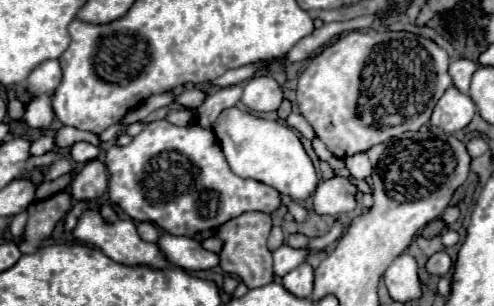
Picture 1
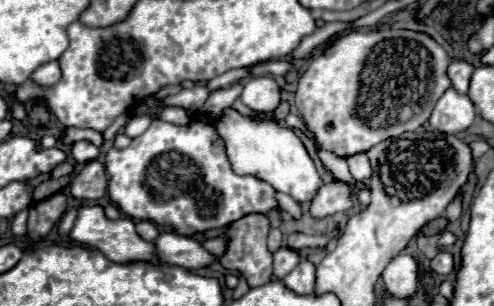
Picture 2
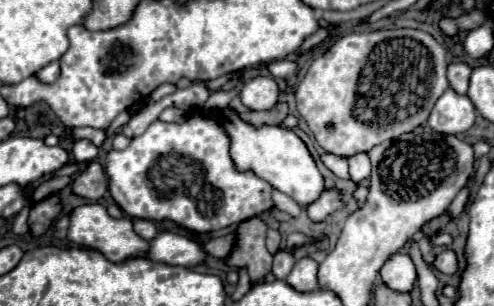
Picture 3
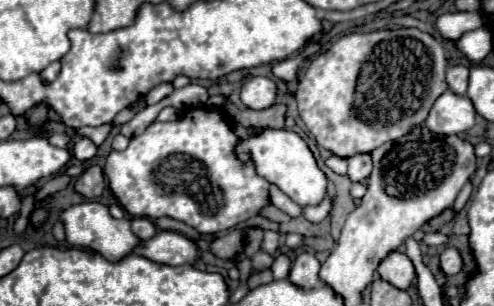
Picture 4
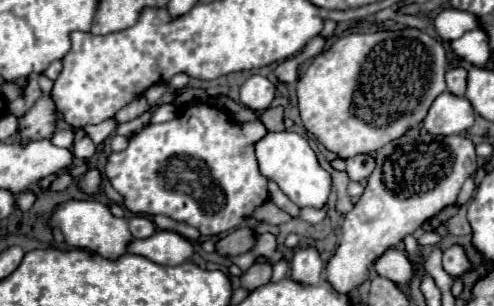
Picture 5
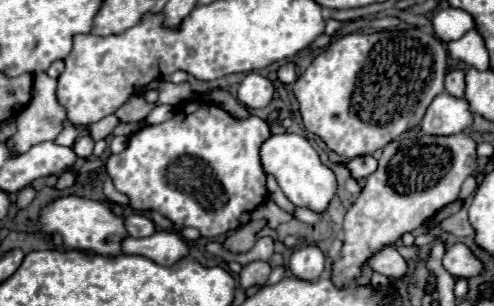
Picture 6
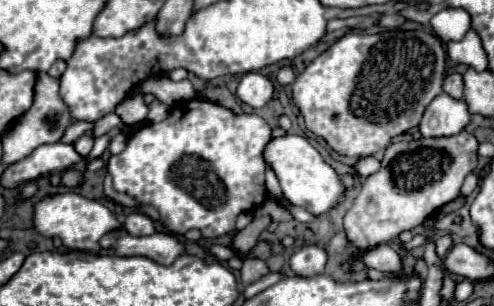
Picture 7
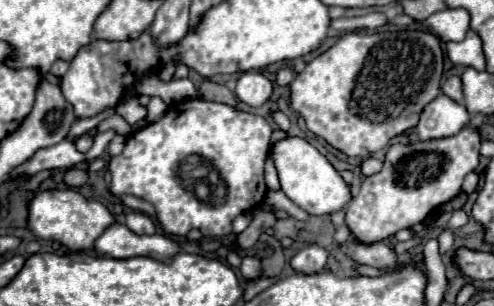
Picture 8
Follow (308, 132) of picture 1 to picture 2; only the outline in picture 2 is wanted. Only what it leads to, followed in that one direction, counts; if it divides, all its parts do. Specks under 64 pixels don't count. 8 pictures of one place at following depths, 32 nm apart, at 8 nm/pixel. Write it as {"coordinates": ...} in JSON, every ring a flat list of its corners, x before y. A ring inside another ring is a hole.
{"coordinates":[[290,113,285,119,285,124,289,128,299,129,299,130,303,131,303,133,307,137,310,137,310,138,313,137,313,134,307,129,304,121,295,114]]}

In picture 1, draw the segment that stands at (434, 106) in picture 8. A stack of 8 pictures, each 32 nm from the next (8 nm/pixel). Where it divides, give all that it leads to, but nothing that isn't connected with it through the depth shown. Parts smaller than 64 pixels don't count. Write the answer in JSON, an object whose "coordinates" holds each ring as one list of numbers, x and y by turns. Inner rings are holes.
{"coordinates":[[450,86,444,92,444,96,436,102,430,122,442,128,444,132,452,134,456,130,462,130,472,120,474,112,476,112,476,106,472,104,472,98]]}

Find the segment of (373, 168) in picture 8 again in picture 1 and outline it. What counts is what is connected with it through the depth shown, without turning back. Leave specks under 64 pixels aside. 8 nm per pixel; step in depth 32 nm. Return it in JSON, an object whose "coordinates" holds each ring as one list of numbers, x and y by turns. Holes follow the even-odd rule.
{"coordinates":[[364,152,356,154,356,156,350,156,346,160,346,166,348,166,352,178,356,178,356,180,366,180,372,174,372,164,370,164,370,160]]}

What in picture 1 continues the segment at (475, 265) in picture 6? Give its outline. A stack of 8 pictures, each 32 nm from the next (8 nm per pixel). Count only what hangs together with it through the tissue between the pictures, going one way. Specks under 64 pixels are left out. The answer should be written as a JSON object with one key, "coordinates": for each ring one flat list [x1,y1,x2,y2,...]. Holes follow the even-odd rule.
{"coordinates":[[436,252,426,262,428,274,434,274,434,276,444,276,450,272,450,268,452,268,452,260,446,252]]}

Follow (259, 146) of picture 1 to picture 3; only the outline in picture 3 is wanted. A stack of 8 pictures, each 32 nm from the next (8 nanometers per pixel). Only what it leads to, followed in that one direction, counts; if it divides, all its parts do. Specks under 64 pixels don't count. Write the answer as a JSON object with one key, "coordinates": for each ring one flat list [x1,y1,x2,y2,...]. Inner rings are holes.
{"coordinates":[[226,110,222,126,230,138,230,156,236,164,236,170,254,172,256,176,272,184,276,190,294,198,300,206,308,206,320,196,324,188,324,178,318,172,306,144,290,128,272,124,252,126,242,120,234,110]]}

